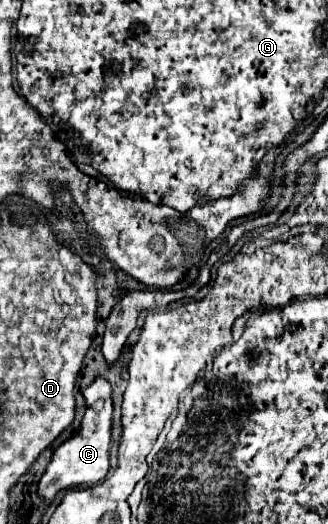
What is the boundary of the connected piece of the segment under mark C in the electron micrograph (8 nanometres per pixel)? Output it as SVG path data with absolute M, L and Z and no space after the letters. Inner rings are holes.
M97 377L95 383L91 383L85 389L85 399L87 399L87 411L83 415L79 431L57 447L57 451L53 453L53 459L51 459L47 471L45 471L45 475L39 481L37 493L47 503L51 503L61 489L77 487L77 485L83 485L83 483L97 483L109 471L111 413L113 413L113 401L111 401L111 385L109 385L109 381L103 379L103 377ZM97 401L103 401L103 405L99 409L95 407Z

